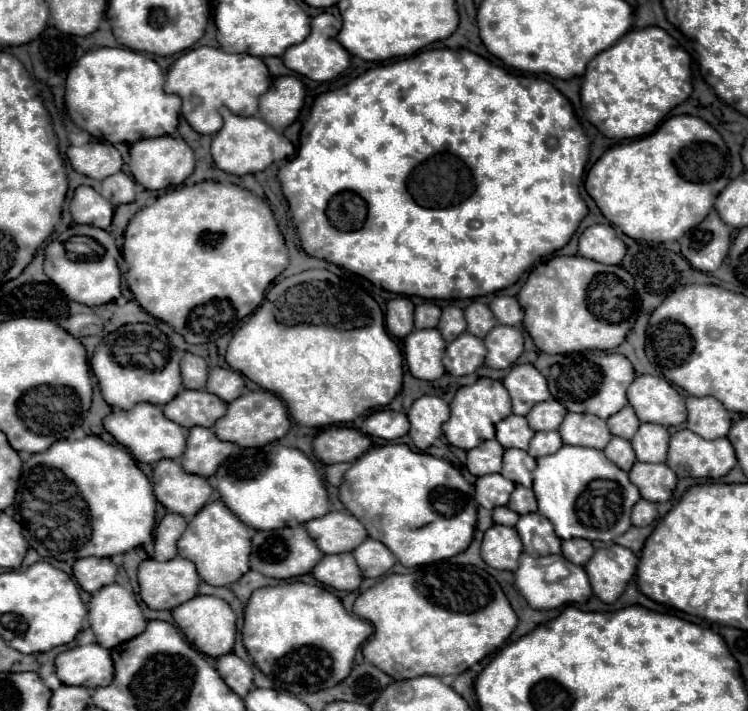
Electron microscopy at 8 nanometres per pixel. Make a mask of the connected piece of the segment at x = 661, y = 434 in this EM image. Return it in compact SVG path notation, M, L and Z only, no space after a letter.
M641 424L631 444L639 462L653 462L653 464L665 462L669 432L665 426L659 426L659 424Z

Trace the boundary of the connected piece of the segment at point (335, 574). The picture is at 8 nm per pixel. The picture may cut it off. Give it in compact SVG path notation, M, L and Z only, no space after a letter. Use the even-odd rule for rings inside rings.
M331 554L323 556L319 564L311 570L313 578L333 590L353 592L361 584L359 568L355 566L355 558L351 554Z

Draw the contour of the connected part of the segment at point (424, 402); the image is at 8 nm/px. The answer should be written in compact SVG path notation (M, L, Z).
M421 396L413 402L413 406L409 408L407 412L407 418L409 418L409 424L411 424L411 430L409 430L409 436L413 440L413 444L419 448L419 450L427 450L439 436L441 436L441 426L443 422L449 418L449 404L437 396Z

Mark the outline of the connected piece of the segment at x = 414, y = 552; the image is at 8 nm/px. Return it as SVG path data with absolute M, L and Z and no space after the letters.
M405 444L375 446L357 458L343 476L339 500L363 522L367 534L383 542L407 568L463 552L477 522L473 486L463 474L447 460L413 452Z

